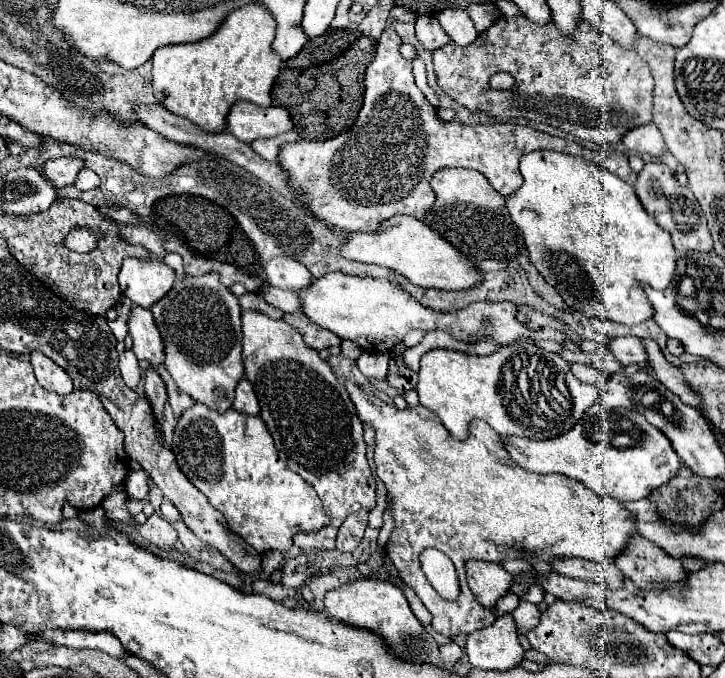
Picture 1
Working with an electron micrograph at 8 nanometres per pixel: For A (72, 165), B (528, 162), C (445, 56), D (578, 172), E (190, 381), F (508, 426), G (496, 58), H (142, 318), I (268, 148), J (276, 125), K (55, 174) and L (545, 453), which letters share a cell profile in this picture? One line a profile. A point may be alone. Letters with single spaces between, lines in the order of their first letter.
A K
B D
C G
E
F
H
I
J
L

